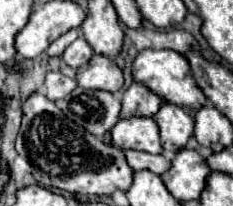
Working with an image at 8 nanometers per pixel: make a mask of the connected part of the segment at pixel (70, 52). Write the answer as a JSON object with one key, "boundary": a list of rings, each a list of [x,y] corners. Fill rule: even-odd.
{"boundary":[[[79,35],[63,53],[63,61],[73,69],[79,69],[81,65],[85,65],[91,57],[93,57],[93,49],[83,39],[83,35]]]}

